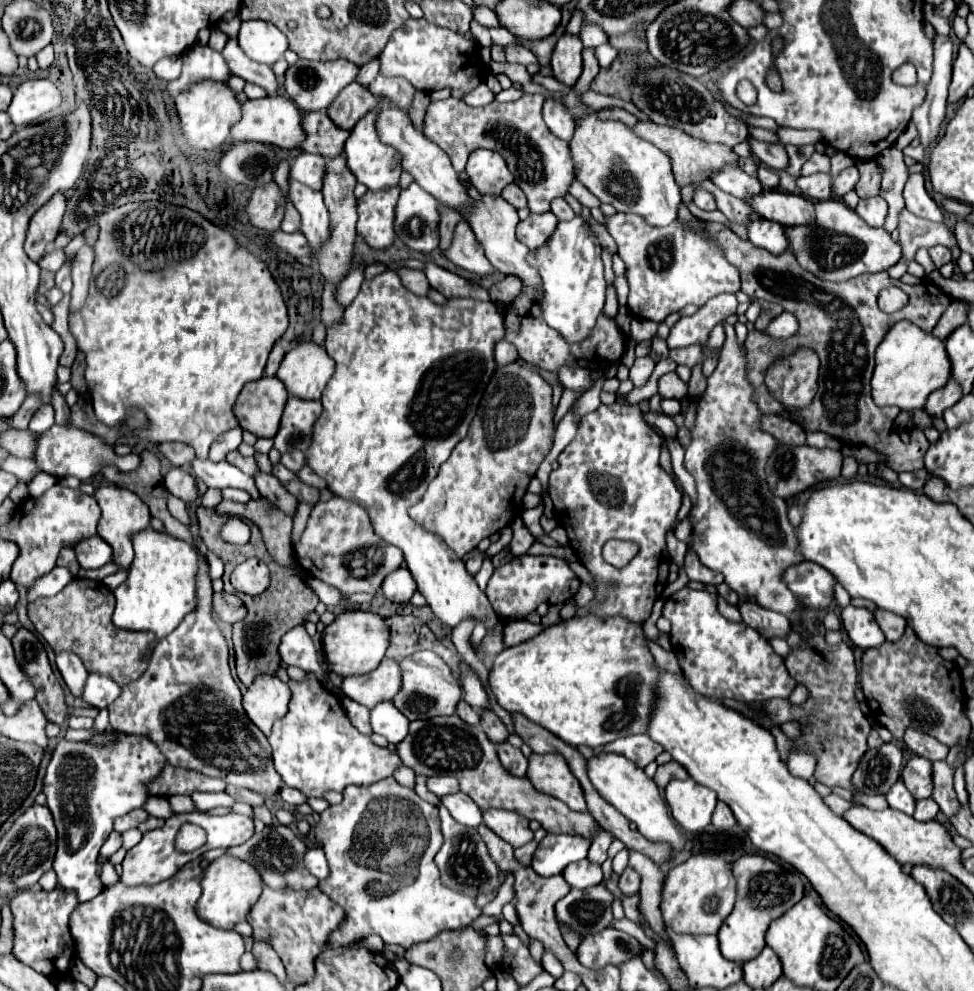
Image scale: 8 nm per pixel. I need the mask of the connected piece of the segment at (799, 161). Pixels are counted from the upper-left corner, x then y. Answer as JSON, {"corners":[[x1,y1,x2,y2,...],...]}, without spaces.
{"corners":[[788,144,788,146,786,146,786,152,788,152,788,156,790,156,788,174,792,174,792,176,800,176,800,168,802,168,802,164,814,154,814,150,816,150,814,144,808,144,808,146,792,146,792,144]]}

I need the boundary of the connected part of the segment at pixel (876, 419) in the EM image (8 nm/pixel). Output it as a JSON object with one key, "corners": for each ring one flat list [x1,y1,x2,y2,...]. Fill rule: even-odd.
{"corners":[[720,222,706,224,706,230,722,246,728,262,732,262,740,270,744,294,748,294,750,298,778,302,786,312,794,314,798,320,798,332,788,340,770,338,762,330,748,332,744,348,746,348,746,360,750,364,750,372,746,372,746,380,750,380,754,388,754,404,758,406,758,410,764,414,780,414,784,410,784,406,778,400,774,400,764,386,764,372,772,362,770,358,782,352,790,354,794,348,800,348,800,346,810,346,818,352,822,366,820,366,820,380,818,380,820,388,814,402,808,408,798,410,798,416,802,418,804,428,814,432,816,430,826,432,842,442,874,448,886,458,886,466,890,466,894,472,912,472,912,470,924,468,922,456,926,454,926,448,930,446,930,442,924,440,924,452,908,452,908,446,902,440,898,440,898,434,894,434,892,430,896,414,900,410,896,406,880,408,874,404,874,400,870,398,870,378,874,370,874,352,878,344,884,340,886,332,900,320,914,322,924,332,932,332,942,312,950,306,952,302,950,296,944,294,934,282,908,286,908,284,902,284,900,280,890,278,886,272,882,274,868,272,866,276,856,276,850,282,830,284,826,280,814,278,812,272,802,270,802,266,798,264,798,260,794,260,790,252,774,256,762,248,752,246,750,242,740,240,732,230,728,230],[888,286,898,286,910,296,908,306,902,308,900,312,884,314,876,304,878,292]]}

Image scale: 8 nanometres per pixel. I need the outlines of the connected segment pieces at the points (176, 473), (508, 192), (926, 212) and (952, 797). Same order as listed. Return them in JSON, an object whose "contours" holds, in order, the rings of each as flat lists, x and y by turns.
{"contours":[[[172,468,166,476,164,476,164,484,168,488,168,492,184,502,194,502,198,498,198,484,196,478,184,470,184,468]],[[508,184,504,190,502,190,502,198,506,202,510,202,514,208,524,208,526,206,526,196,520,192,520,188,516,184]],[[910,174,908,182,904,186,904,200,906,200,906,210,932,220,932,222,944,222,944,212,942,208,928,196,924,188,924,176,922,174]],[[932,762,932,776,934,776,932,798,946,814,946,818,954,816,958,810,958,798,954,792,952,774,954,774,954,768,950,768,946,762]]]}

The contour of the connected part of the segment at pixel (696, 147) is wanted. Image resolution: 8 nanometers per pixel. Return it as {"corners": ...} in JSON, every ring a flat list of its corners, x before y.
{"corners":[[640,120,634,126,634,132,670,156,672,172,676,176,678,186,690,184,694,190,698,190,698,184,702,184,702,180,710,180,712,174,718,172,720,168,724,168,726,164,738,164,740,162,736,152,732,148,726,148,726,144,708,144,704,140,686,136,686,132,682,132,680,128,670,128,670,126,660,126,660,124,654,124,648,120]]}

